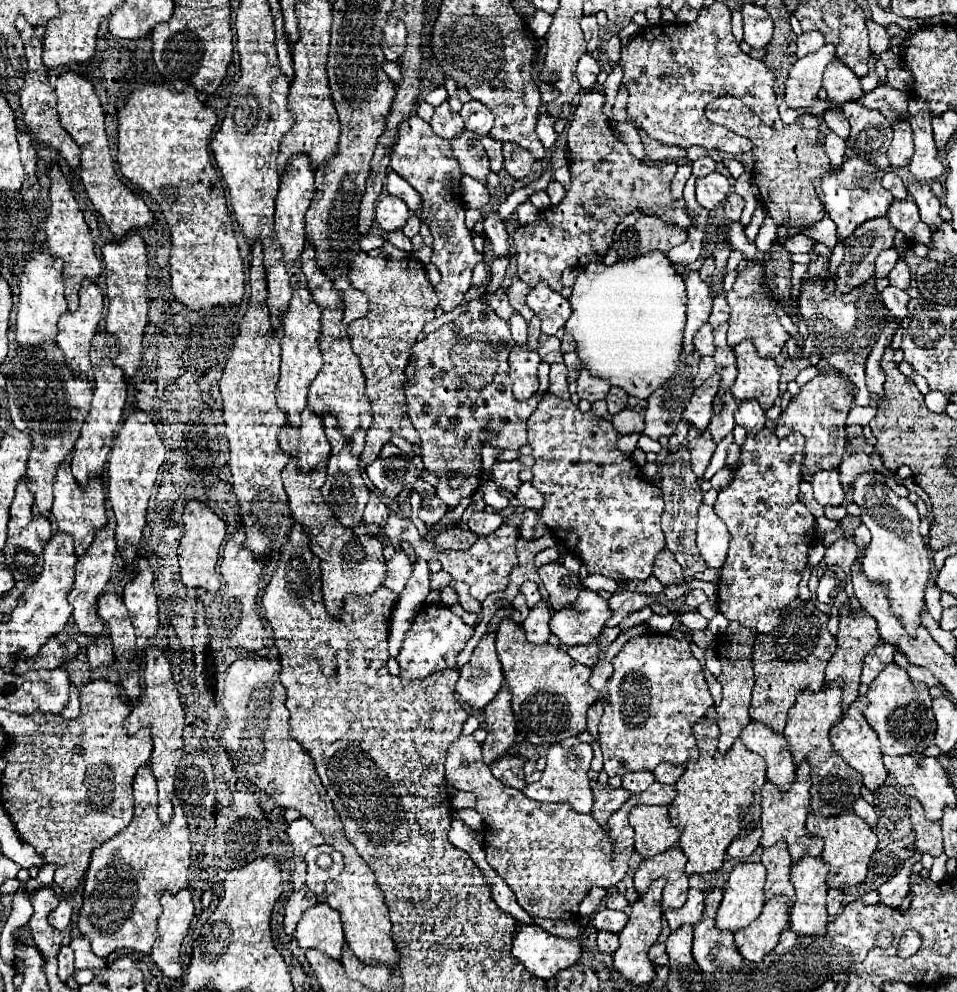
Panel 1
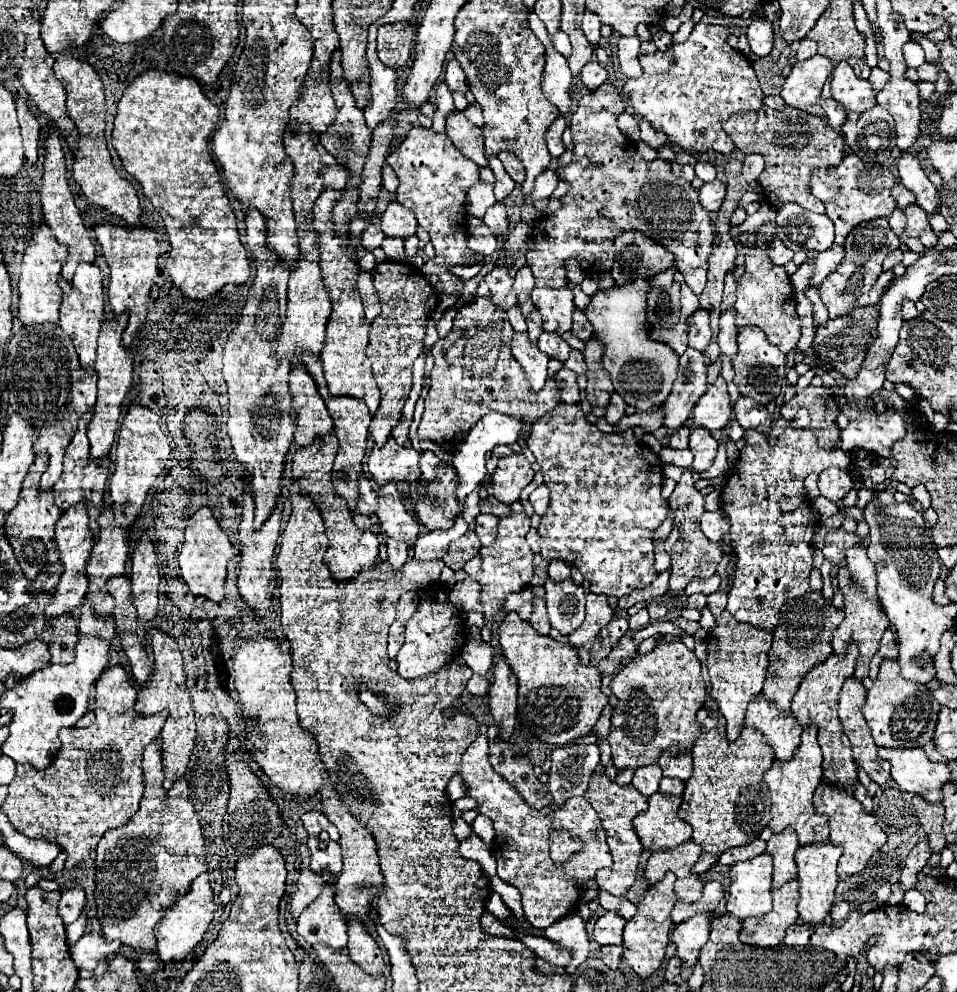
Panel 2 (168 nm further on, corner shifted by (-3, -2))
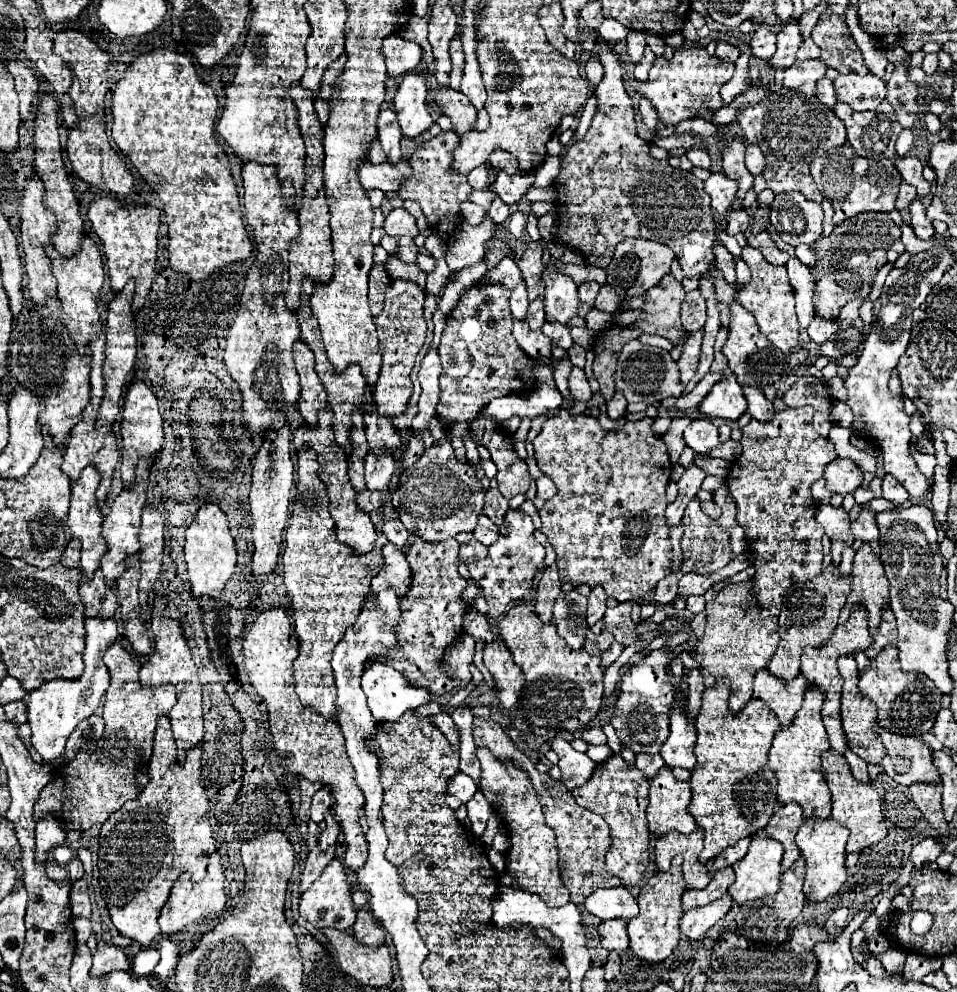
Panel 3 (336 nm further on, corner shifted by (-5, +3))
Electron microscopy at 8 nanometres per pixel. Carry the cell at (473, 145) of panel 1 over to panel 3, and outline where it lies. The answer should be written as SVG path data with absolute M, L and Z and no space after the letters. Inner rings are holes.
M440 88L434 100L440 106L442 114L452 120L454 132L458 136L464 136L464 132L470 132L476 126L476 108L462 92L456 92L452 88Z

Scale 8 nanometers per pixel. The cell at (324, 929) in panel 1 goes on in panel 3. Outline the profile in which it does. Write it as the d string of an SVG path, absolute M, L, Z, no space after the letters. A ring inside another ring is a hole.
M332 860L320 878L306 890L300 898L300 916L312 924L312 928L336 928L340 932L352 932L352 924L356 920L352 896L350 896L350 884L346 880L346 868L340 860Z

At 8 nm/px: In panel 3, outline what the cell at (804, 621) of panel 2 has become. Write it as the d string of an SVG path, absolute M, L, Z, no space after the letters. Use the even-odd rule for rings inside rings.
M830 566L830 568L822 570L822 574L816 576L814 580L796 584L790 590L790 594L784 598L782 612L778 616L780 644L768 664L768 672L772 676L776 676L784 682L792 682L800 672L800 656L802 656L804 648L806 646L820 648L820 646L824 646L824 642L828 642L828 638L834 634L834 630L838 626L838 616L840 616L842 608L846 606L846 598L850 594L850 584L852 584L850 576L842 578L838 568Z

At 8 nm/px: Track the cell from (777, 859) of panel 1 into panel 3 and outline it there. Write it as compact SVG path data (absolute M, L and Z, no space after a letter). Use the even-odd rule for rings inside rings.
M786 804L786 806L776 808L768 826L764 828L768 832L768 838L778 840L784 846L782 872L786 872L796 862L796 858L800 856L800 850L794 842L794 836L798 832L798 828L802 826L802 822L804 822L802 808L798 804Z

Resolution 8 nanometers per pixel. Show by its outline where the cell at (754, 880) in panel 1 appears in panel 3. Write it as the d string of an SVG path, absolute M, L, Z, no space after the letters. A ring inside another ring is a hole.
M752 836L746 858L732 866L736 872L736 880L728 888L728 894L736 904L744 904L778 892L782 852L784 848L780 842Z

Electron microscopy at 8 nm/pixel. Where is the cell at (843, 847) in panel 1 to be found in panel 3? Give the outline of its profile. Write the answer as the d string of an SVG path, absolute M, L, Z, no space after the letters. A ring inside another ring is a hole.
M828 750L822 754L822 768L820 770L828 782L830 792L832 792L832 820L840 822L842 826L846 826L850 830L848 842L846 842L846 854L860 852L860 850L864 850L885 838L888 830L886 820L882 816L880 796L870 784L862 784L852 776L846 758L838 752Z

